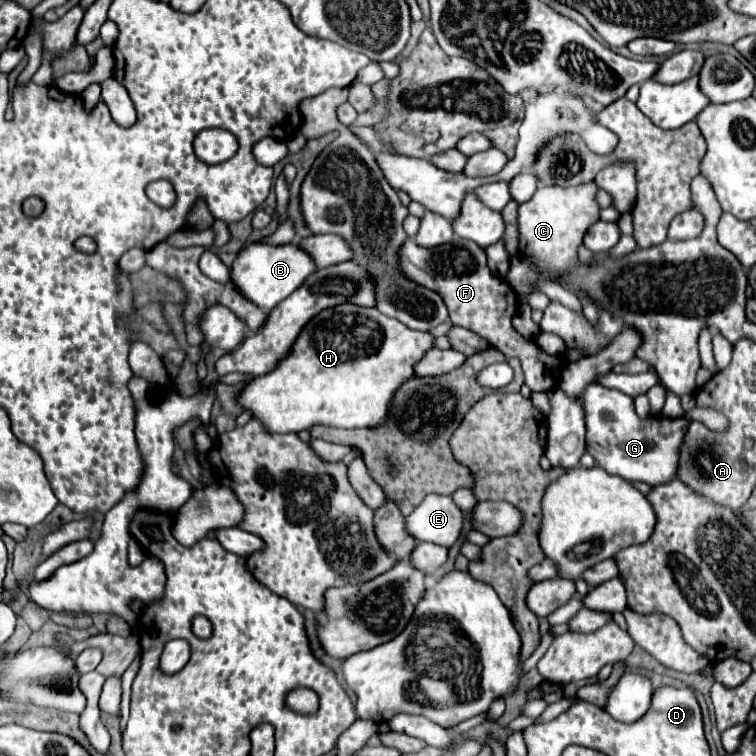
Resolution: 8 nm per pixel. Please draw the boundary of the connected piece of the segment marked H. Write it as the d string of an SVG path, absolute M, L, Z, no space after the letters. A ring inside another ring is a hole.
M353 303L337 305L313 317L295 341L291 355L271 373L247 383L237 401L243 409L251 409L253 417L261 417L271 433L299 433L303 429L311 429L313 425L331 425L341 429L377 427L385 423L395 391L415 377L415 365L433 345L435 337L431 333L413 331L377 309Z

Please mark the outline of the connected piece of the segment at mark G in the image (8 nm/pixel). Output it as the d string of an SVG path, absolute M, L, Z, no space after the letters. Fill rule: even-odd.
M603 385L585 389L581 403L587 427L587 453L593 455L599 467L627 481L643 481L653 487L677 479L679 455L689 427L685 417L669 419L665 415L649 415L641 419L629 395Z

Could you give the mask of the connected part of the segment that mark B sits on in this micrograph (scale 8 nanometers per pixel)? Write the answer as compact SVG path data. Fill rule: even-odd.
M297 243L287 245L251 245L243 249L243 253L233 263L233 283L245 297L249 297L255 305L259 305L265 311L271 311L275 305L279 305L285 297L289 297L295 289L301 287L301 283L315 271L315 261L309 253L305 253Z

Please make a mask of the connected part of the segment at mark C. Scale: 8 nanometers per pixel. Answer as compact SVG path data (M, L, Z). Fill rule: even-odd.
M595 181L577 185L577 187L539 187L537 193L527 201L521 203L519 209L519 233L521 245L519 251L533 255L535 261L549 269L553 275L565 273L569 267L577 265L577 245L583 243L587 229L599 221L599 203L595 201L597 195Z

